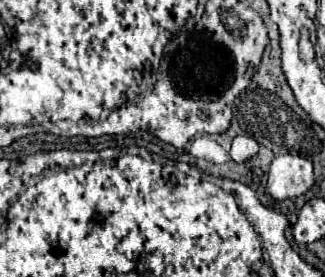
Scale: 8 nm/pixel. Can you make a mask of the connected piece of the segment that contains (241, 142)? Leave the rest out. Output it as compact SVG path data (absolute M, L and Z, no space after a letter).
M236 136L232 140L232 150L230 150L230 156L234 162L246 162L250 158L254 158L258 154L258 144L254 138L250 136Z

